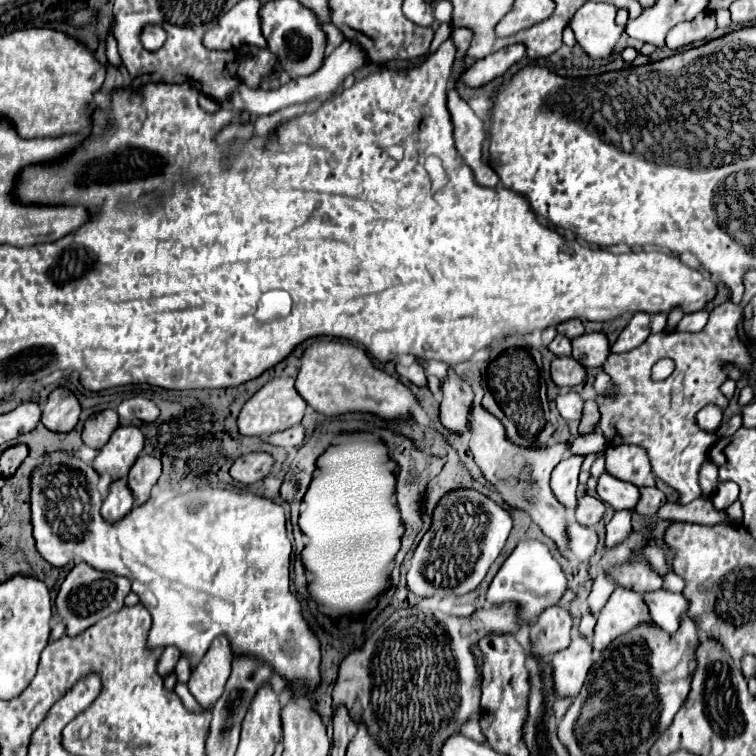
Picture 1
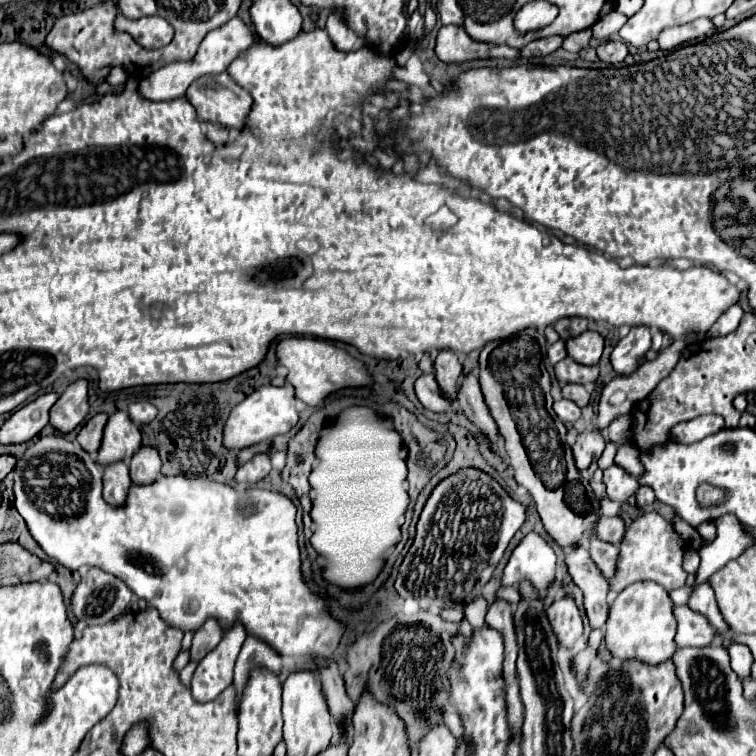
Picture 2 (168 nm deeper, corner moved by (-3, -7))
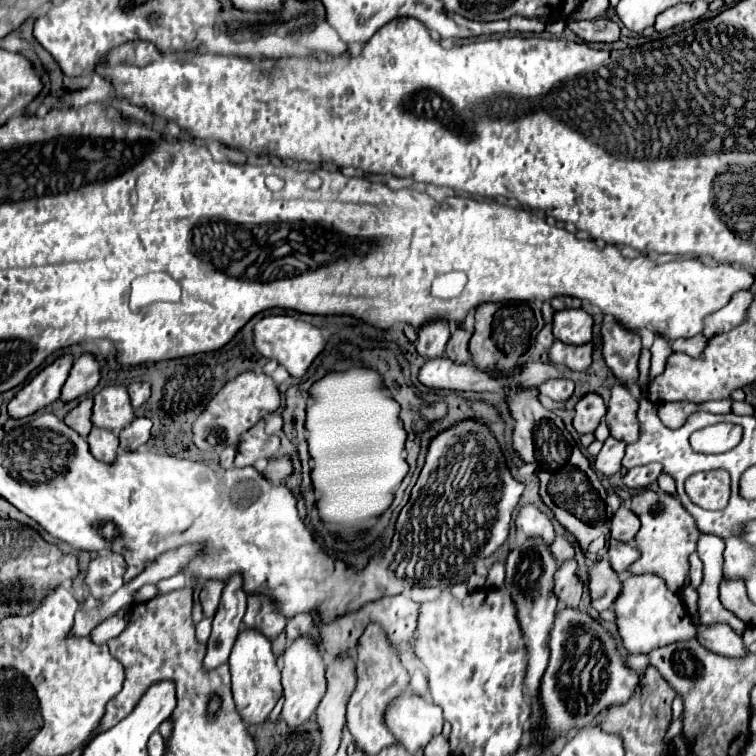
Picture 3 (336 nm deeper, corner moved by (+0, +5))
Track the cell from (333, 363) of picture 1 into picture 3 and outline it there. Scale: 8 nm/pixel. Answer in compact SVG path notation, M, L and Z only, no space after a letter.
M268 314L268 316L262 316L254 326L256 350L266 358L274 356L282 366L288 368L288 372L294 378L302 378L306 374L312 360L322 352L324 342L326 340L324 340L324 336L320 334L320 330L316 326L312 326L310 322L300 320L294 314Z

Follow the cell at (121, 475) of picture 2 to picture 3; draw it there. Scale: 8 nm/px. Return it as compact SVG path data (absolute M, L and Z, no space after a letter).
M92 428L92 432L88 434L88 444L90 444L90 452L102 460L102 462L112 462L116 458L116 450L118 450L118 436L108 432L106 428Z

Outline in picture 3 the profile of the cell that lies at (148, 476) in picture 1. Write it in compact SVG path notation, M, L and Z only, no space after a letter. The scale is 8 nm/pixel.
M134 418L132 424L128 424L128 428L124 428L120 432L120 448L122 450L138 450L140 446L144 446L150 440L150 428L152 428L152 420L150 418Z

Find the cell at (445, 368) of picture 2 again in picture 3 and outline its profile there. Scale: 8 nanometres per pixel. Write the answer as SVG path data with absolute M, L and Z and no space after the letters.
M430 320L428 324L422 324L418 328L416 350L420 356L436 358L436 356L442 356L448 340L450 340L448 322L446 320Z

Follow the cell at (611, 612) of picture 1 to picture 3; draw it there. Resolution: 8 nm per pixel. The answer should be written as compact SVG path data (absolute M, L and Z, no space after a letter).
M634 574L622 582L622 594L614 602L618 616L618 632L630 654L648 654L654 648L696 638L696 626L692 624L688 610L680 596L664 584L656 574Z

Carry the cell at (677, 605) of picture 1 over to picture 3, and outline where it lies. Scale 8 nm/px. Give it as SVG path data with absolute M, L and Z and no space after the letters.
M714 624L714 626L698 626L698 642L708 648L710 652L718 652L720 656L732 656L732 658L744 658L748 652L742 644L742 636L732 632L726 624Z

